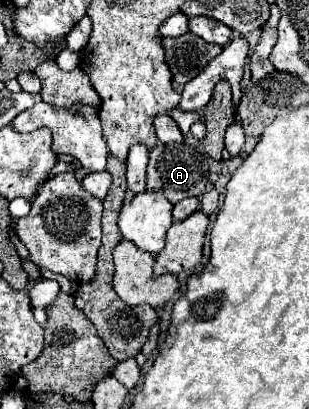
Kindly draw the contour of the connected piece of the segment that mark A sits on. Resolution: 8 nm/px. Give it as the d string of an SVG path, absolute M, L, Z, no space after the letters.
M157 143L155 149L149 153L147 165L147 191L161 191L165 197L175 205L185 197L201 197L207 191L209 183L209 167L207 155L199 153L189 143L181 143L181 155L177 143Z

